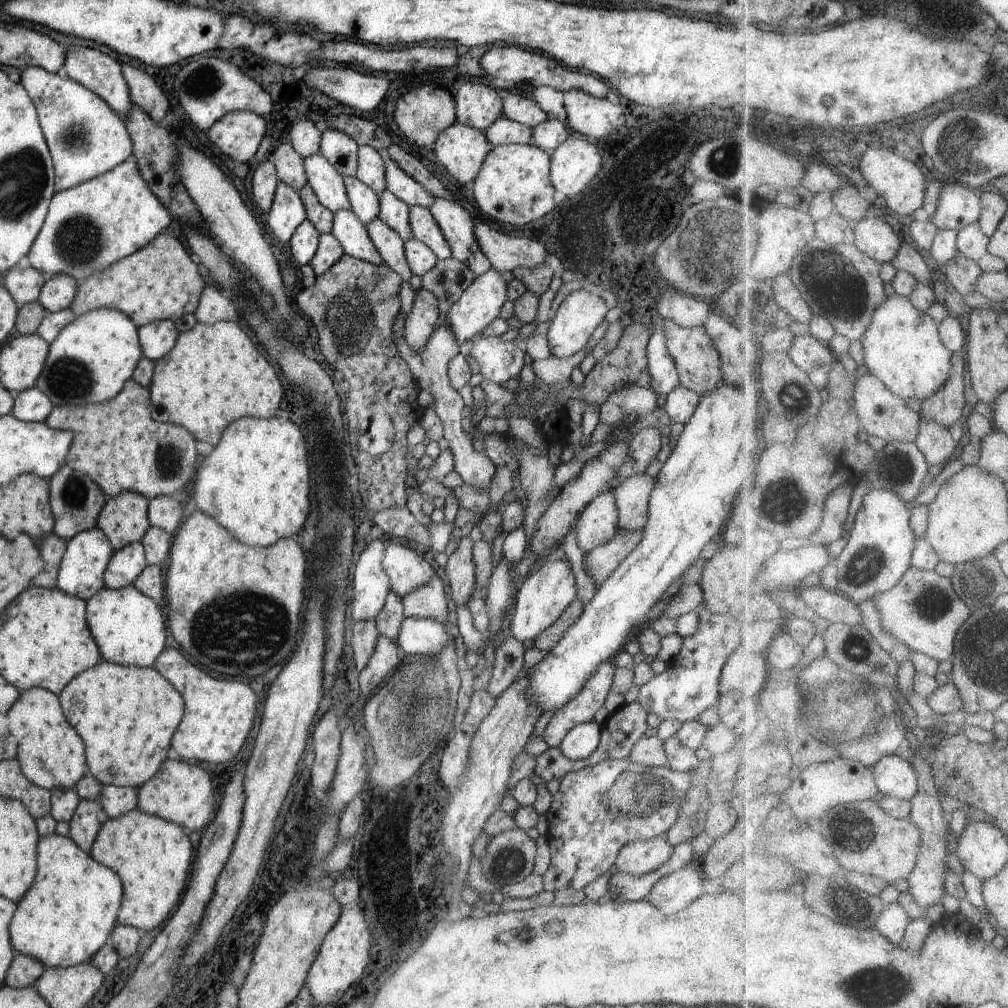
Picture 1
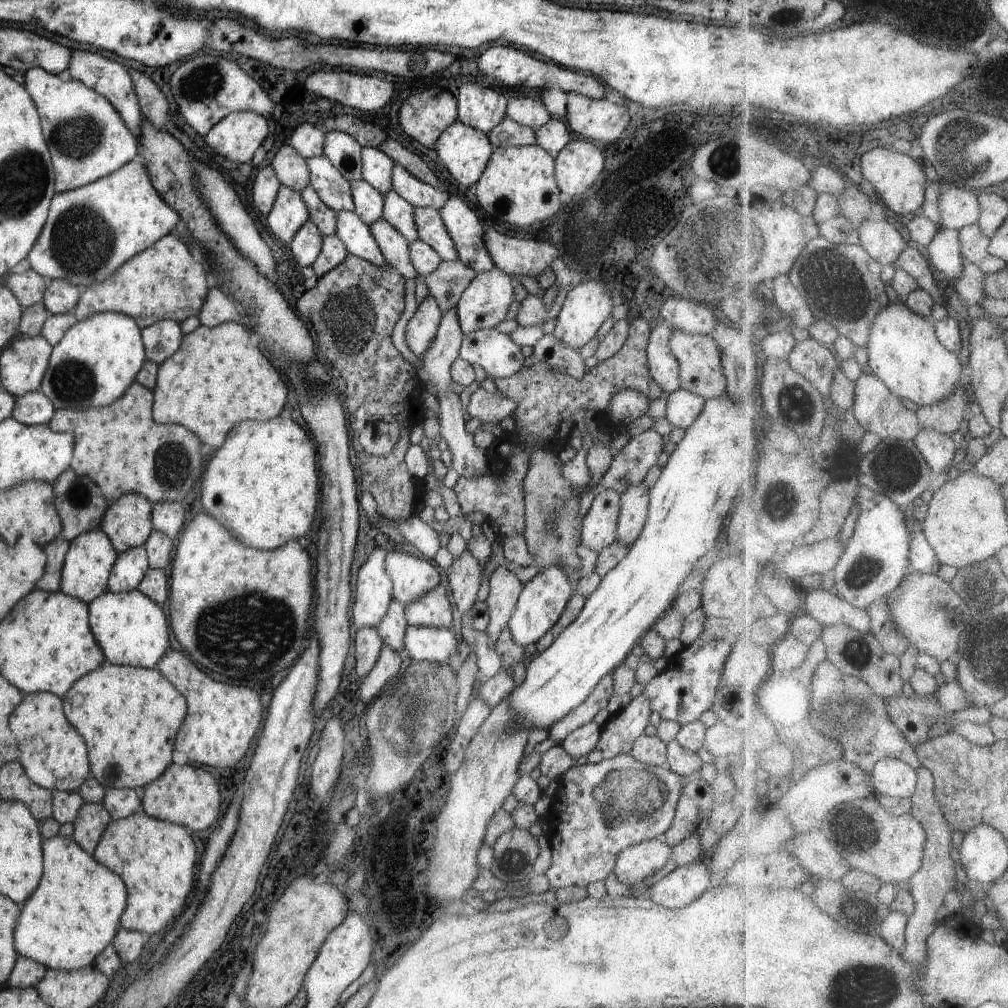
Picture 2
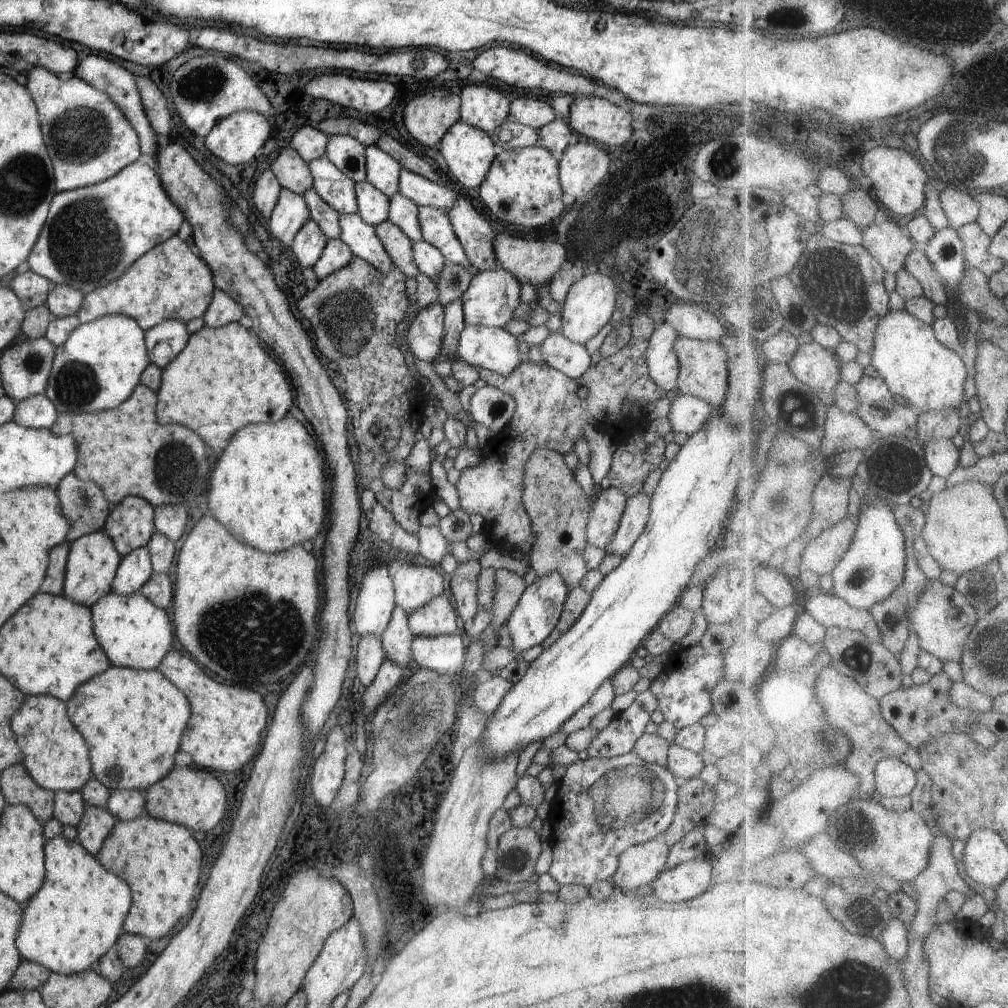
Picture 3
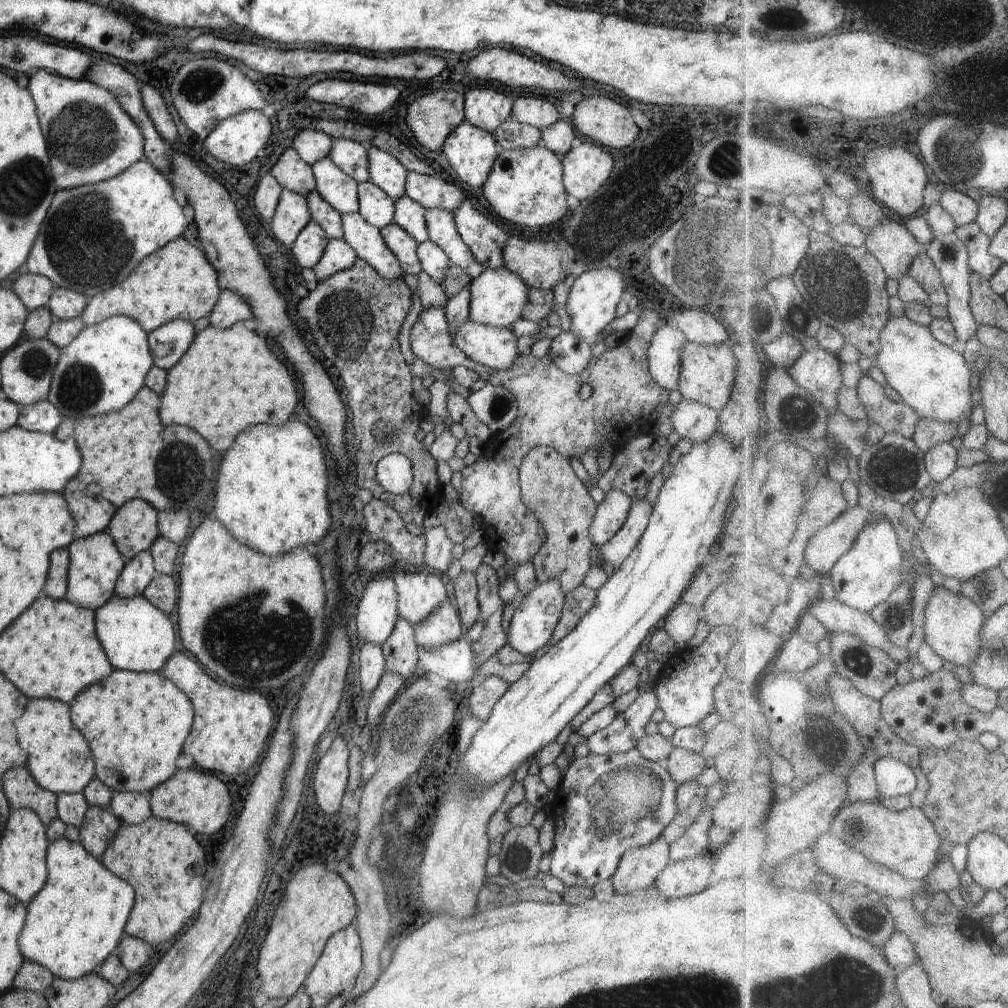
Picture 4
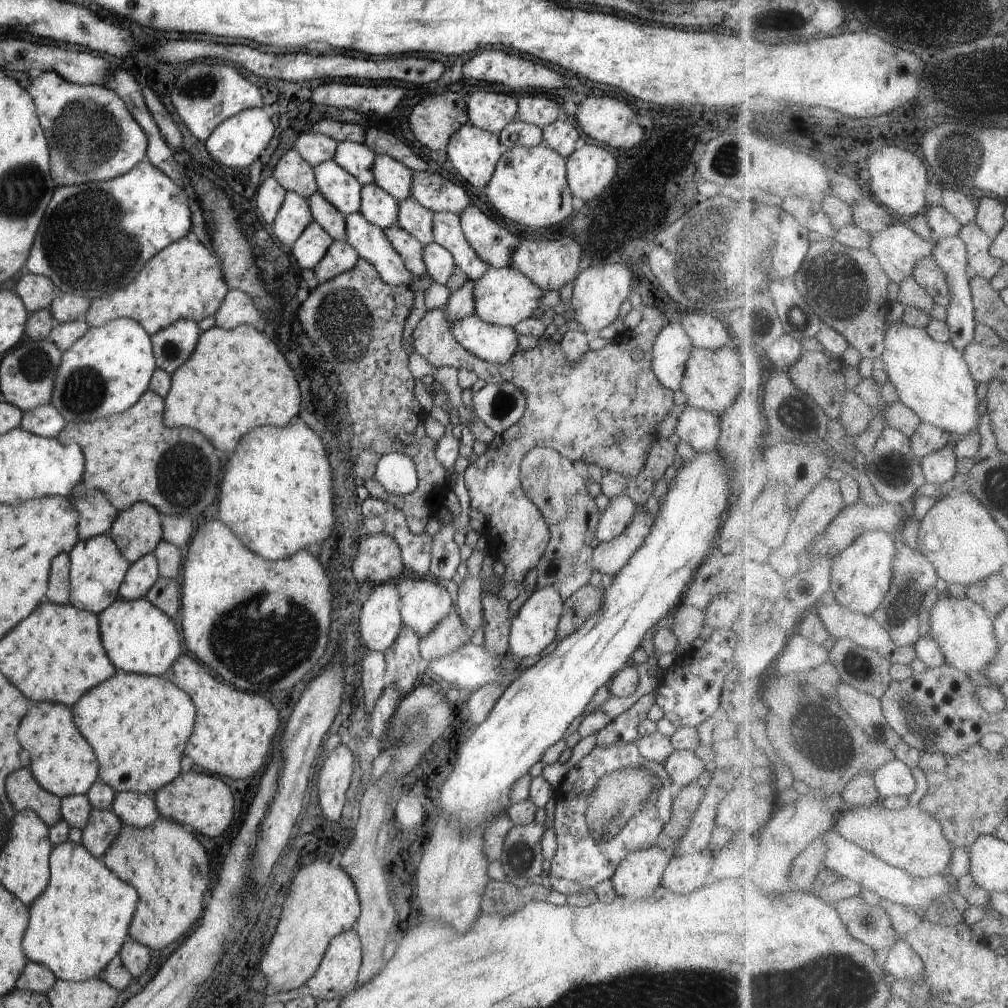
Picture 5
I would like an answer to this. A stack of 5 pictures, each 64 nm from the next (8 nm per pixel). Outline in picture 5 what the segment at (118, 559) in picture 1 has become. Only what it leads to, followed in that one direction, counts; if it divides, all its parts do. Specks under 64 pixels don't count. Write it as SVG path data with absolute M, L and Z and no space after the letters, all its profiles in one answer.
M152 553L144 555L127 568L117 594L124 600L145 598L145 594L159 578L156 557Z

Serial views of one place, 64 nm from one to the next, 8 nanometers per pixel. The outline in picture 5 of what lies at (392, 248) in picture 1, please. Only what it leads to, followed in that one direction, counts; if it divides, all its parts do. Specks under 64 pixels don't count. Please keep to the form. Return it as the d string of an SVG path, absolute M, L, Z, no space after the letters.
M394 223L383 230L392 248L398 252L404 261L404 266L414 275L423 277L427 274L422 258L423 244L408 231Z

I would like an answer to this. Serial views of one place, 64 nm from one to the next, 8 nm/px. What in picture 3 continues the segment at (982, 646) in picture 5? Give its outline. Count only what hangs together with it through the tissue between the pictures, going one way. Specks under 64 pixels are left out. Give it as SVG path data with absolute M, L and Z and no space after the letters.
M930 579L925 591L920 593L918 602L913 607L908 604L907 611L911 630L920 635L924 651L935 654L945 663L948 661L963 662L967 640L981 618L977 607L965 594L962 594L956 586L944 584L940 579Z

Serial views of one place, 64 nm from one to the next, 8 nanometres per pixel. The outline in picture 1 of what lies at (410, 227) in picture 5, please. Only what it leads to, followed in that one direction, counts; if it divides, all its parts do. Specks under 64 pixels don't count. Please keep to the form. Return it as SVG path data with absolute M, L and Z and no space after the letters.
M388 189L379 194L379 213L378 218L387 224L402 240L413 238L410 228L409 208L397 196L394 196Z

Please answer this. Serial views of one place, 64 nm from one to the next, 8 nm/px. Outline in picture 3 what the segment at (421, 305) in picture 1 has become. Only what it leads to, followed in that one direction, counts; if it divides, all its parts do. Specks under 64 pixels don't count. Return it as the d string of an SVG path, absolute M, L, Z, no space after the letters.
M440 301L421 308L412 320L406 334L406 342L416 356L416 360L432 362L440 353L443 345L444 307Z

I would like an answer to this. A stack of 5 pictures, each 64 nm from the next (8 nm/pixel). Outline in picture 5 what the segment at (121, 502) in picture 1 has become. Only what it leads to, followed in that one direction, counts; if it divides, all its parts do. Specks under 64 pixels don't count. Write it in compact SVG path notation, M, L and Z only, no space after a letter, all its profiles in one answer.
M148 503L131 504L119 511L107 534L132 564L152 553L163 539L161 514Z

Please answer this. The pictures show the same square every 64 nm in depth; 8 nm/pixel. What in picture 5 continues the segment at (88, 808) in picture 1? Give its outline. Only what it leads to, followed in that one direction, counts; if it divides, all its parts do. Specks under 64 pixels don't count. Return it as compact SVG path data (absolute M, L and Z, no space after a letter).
M92 809L86 826L83 826L81 843L99 859L114 842L123 827L123 822L111 810Z

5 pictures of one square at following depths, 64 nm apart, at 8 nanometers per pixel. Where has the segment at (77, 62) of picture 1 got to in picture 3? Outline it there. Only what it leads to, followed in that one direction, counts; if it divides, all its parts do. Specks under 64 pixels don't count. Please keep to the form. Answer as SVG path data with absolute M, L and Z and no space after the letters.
M90 54L81 56L73 70L73 76L87 82L92 88L105 92L117 104L117 107L124 113L131 127L138 134L141 154L148 154L154 159L157 157L157 150L167 143L168 137L158 136L149 123L141 103L141 96L138 92L134 74L124 69L120 64L116 64L115 61Z

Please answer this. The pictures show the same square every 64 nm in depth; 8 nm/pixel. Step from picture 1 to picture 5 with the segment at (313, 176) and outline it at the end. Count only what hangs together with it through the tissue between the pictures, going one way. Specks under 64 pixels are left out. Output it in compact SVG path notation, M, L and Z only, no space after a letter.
M334 159L313 166L317 191L342 214L358 213L362 185Z

